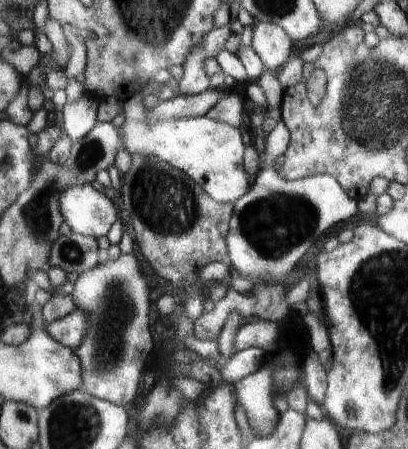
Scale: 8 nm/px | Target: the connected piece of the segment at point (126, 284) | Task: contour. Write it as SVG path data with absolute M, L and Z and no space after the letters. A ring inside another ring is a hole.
M134 252L121 254L117 259L104 260L97 267L80 274L75 284L73 296L77 299L79 307L88 313L89 318L87 337L77 353L80 354L84 365L84 389L95 397L113 401L114 404L129 405L137 395L141 373L155 347L149 333L149 289L147 281L139 271L139 263Z

